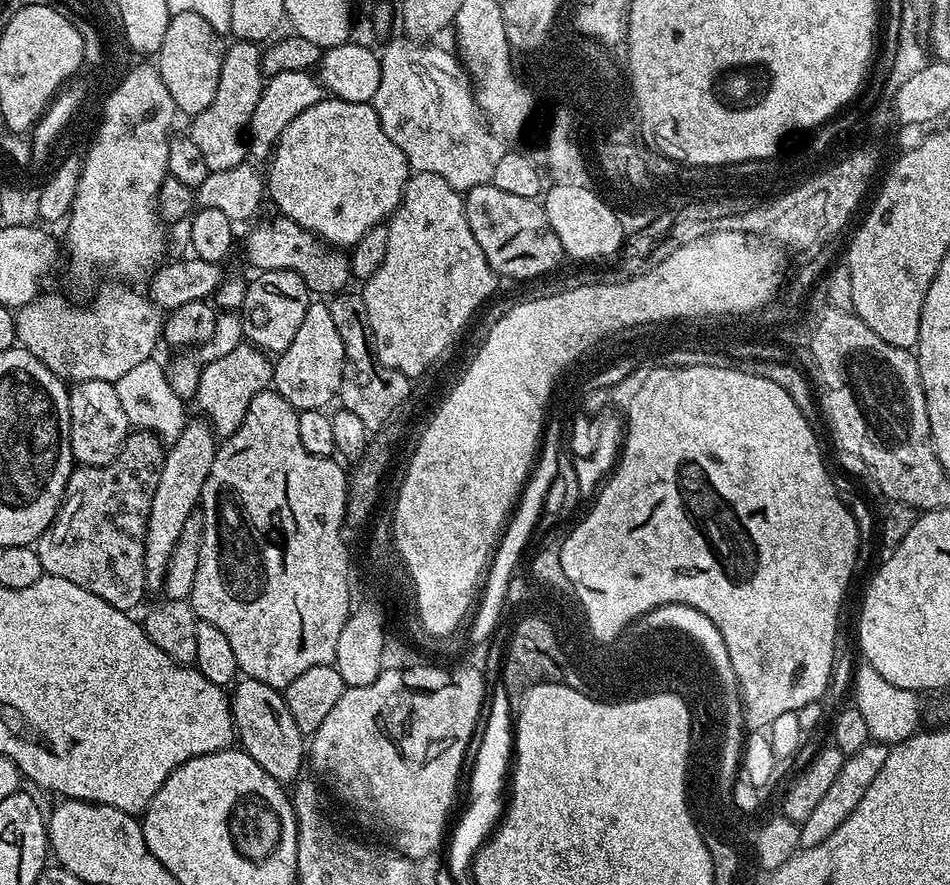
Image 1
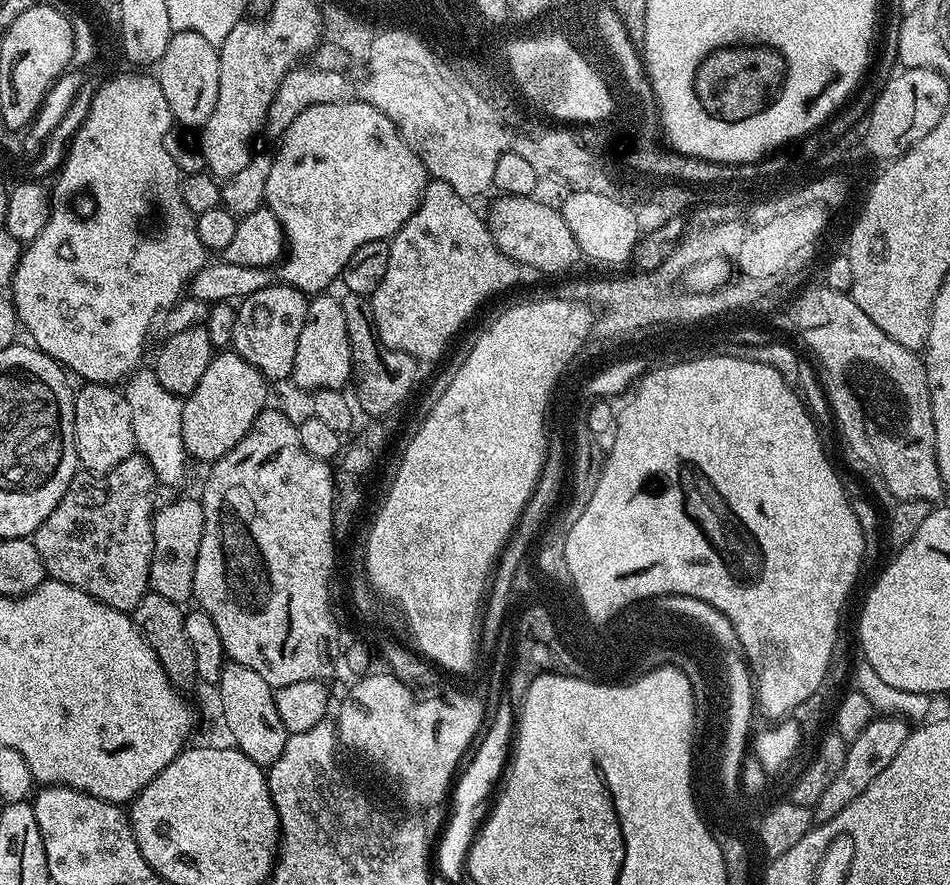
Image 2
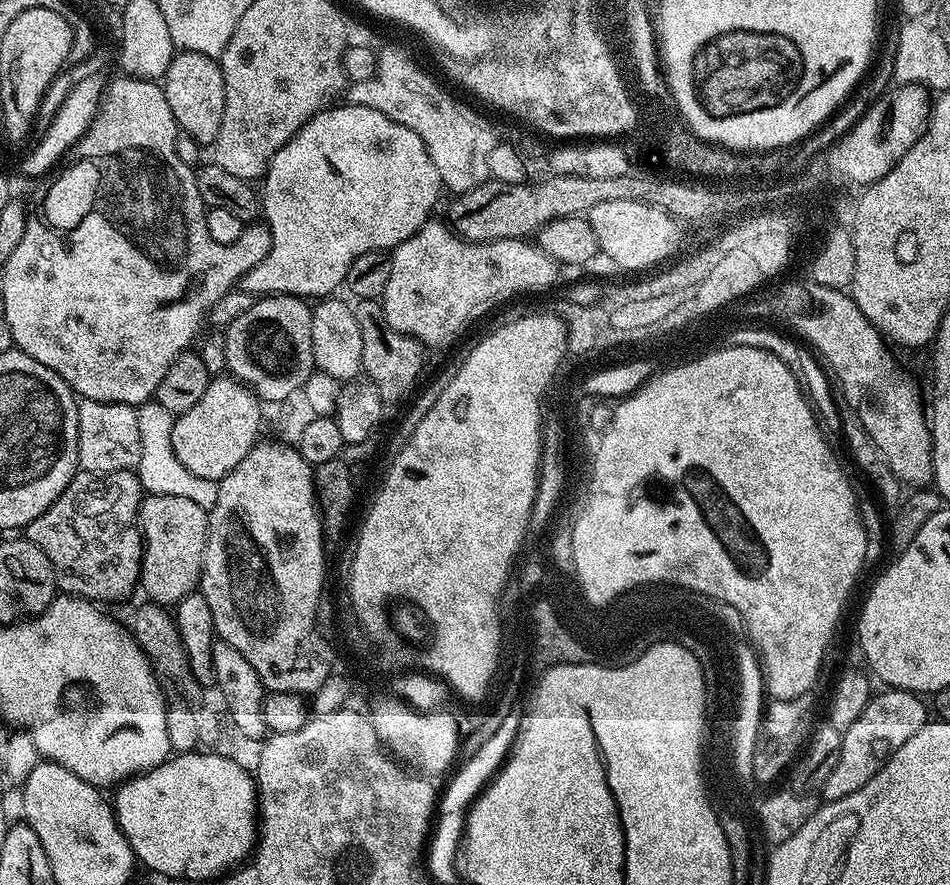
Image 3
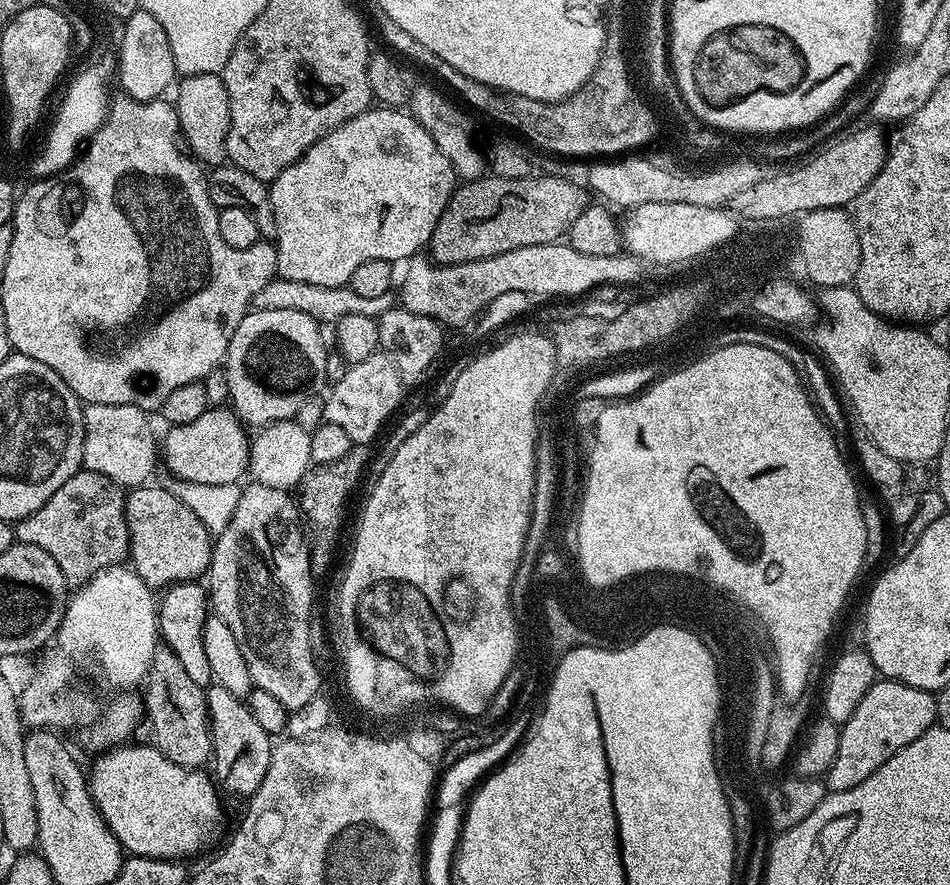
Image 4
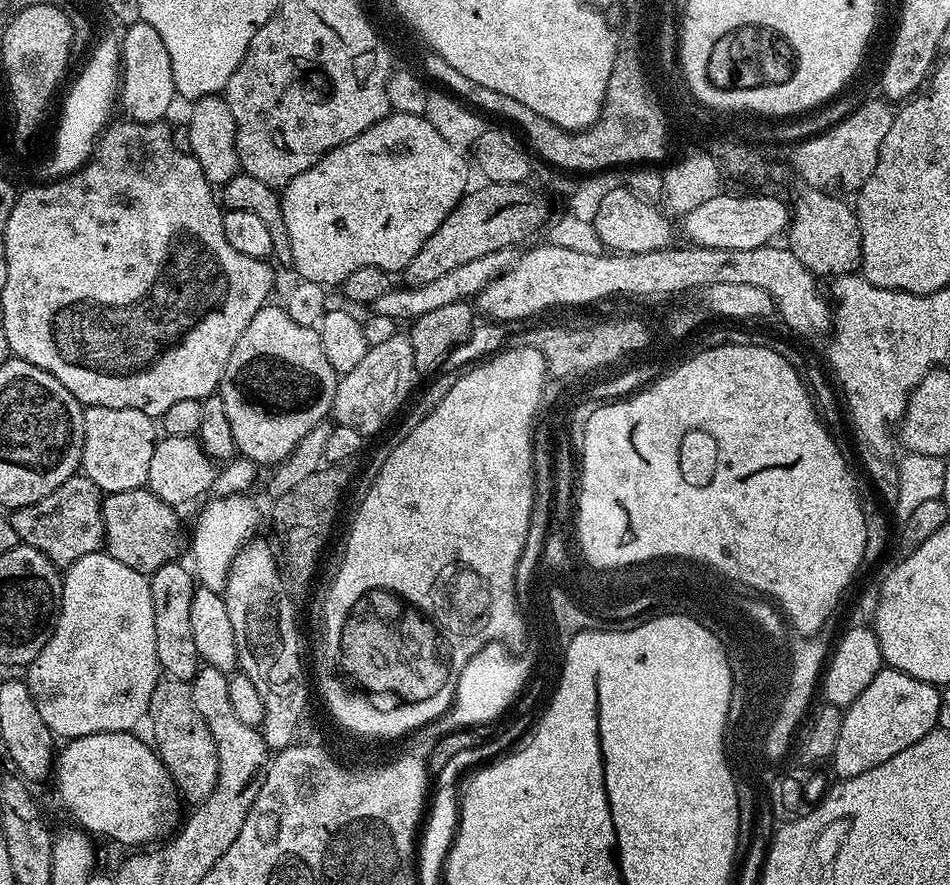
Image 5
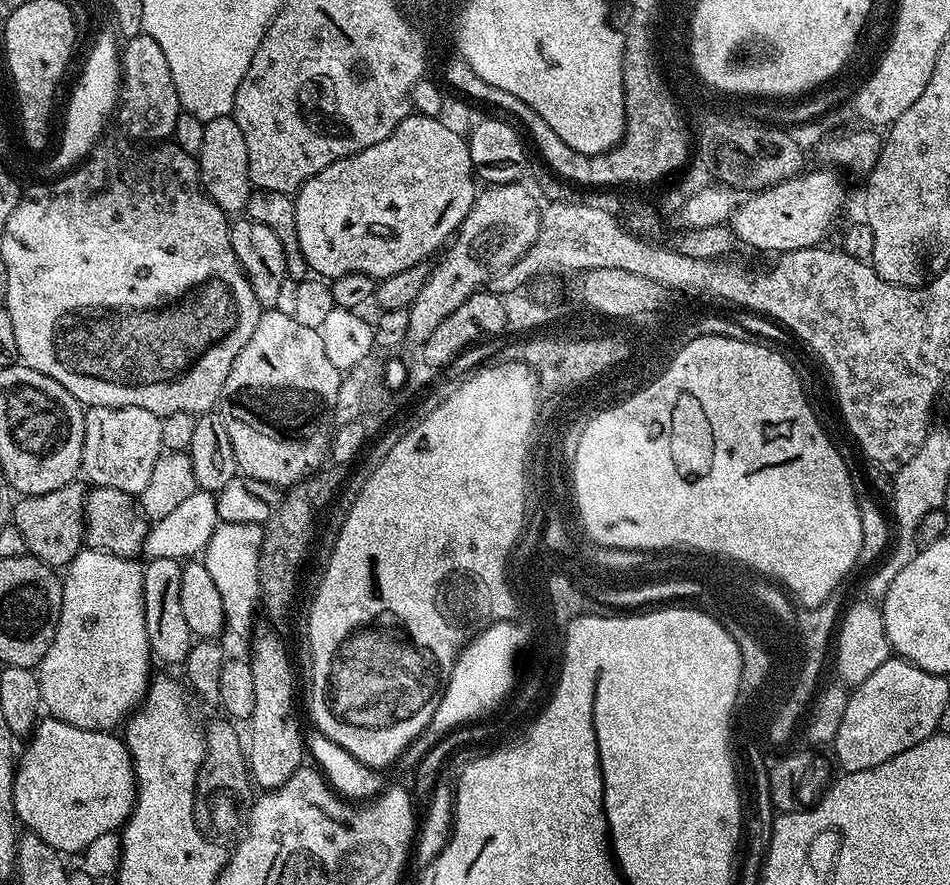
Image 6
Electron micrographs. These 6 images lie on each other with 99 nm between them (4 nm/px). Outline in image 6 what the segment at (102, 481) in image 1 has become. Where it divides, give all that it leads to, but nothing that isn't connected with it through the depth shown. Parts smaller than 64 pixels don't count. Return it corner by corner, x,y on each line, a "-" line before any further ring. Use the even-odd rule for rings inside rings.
73,482
50,490
50,494
20,496
12,505
10,523
26,538
28,552
55,570
67,569
68,564
85,547
83,483

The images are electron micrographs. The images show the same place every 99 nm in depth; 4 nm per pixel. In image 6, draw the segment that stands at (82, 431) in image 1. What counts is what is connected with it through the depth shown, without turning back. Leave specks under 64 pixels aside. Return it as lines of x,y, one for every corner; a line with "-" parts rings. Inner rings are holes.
138,406
88,408
84,413
84,445
82,472
88,475
89,485
110,486
129,494
139,494
150,483
154,462
158,462
164,448
161,417

